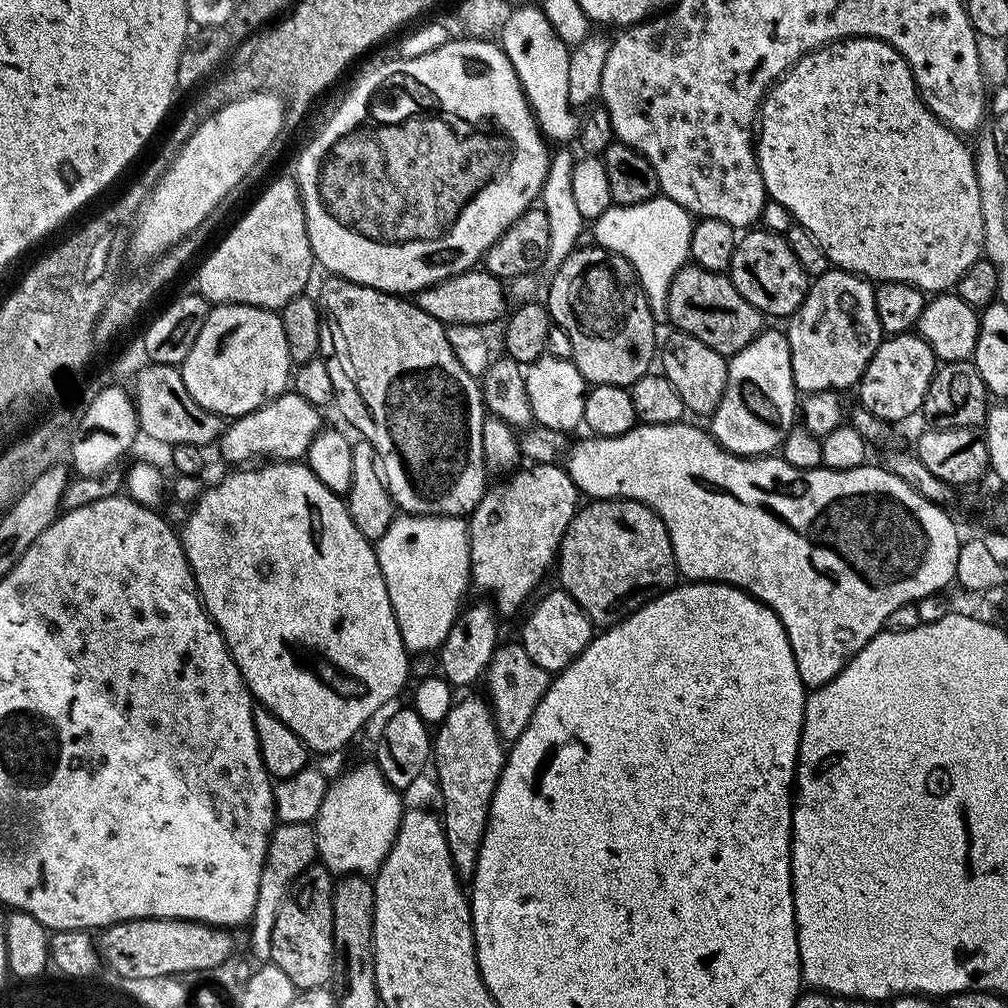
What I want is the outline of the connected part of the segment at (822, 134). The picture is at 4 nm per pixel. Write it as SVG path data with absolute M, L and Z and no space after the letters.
M849 38L841 40L834 44L826 44L822 48L816 49L814 52L803 56L800 61L789 68L775 84L769 88L768 93L764 95L764 103L760 106L760 115L758 117L758 135L755 137L756 161L760 167L762 174L762 182L764 189L768 192L769 200L778 202L782 206L786 206L786 210L790 210L793 221L801 224L806 230L810 230L810 234L814 234L814 238L818 242L818 246L822 246L822 250L826 254L829 265L842 268L846 272L852 272L855 276L863 276L865 280L873 282L883 282L885 280L893 280L894 282L906 282L913 284L916 288L921 288L925 294L944 294L949 290L955 289L956 284L962 278L962 274L966 274L966 270L970 270L970 266L974 266L974 262L981 259L983 253L983 220L982 205L979 202L978 178L975 174L975 162L973 160L974 152L971 147L964 145L965 137L961 133L956 132L953 128L948 128L935 114L924 105L924 99L920 96L920 89L916 86L916 80L912 77L912 71L907 62L902 58L902 54L897 48L892 48L884 40L873 40L871 38Z

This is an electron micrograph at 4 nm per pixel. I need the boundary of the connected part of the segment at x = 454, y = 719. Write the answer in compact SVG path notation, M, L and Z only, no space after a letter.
M483 695L468 696L465 700L457 699L438 724L434 732L431 759L436 764L436 780L440 783L440 800L444 803L442 823L446 844L449 847L450 858L457 878L461 882L471 881L478 866L478 854L482 850L482 838L486 834L486 822L490 814L490 802L494 798L494 790L498 786L498 778L504 769L506 748L499 734L496 733L496 723L492 717L492 705Z

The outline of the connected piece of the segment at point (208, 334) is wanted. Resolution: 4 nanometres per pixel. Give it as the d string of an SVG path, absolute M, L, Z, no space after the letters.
M218 304L209 311L190 354L184 359L180 373L194 402L206 410L217 412L219 416L235 418L261 408L275 396L283 396L289 387L293 368L294 361L286 346L286 334L275 311L255 308L249 304Z

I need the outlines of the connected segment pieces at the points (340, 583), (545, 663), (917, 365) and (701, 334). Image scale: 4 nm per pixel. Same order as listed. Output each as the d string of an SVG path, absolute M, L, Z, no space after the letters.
M268 462L263 466L248 466L243 470L232 470L213 488L205 487L198 499L191 505L188 521L182 525L184 553L192 576L196 579L196 590L200 601L204 603L208 616L218 626L238 670L242 674L248 693L259 707L270 710L313 753L336 752L343 744L352 740L352 735L375 714L384 708L404 688L408 680L408 659L410 653L404 647L394 610L390 606L390 594L386 594L386 582L378 566L376 549L373 541L367 540L354 526L348 513L347 503L337 493L332 492L309 470L304 462Z
M563 590L548 592L536 604L536 609L528 616L524 624L522 643L526 654L542 670L550 674L559 674L569 668L586 650L586 646L594 638L594 625L588 615Z
M903 332L900 336L881 339L874 358L870 358L870 366L866 366L860 379L858 404L880 420L908 420L921 411L937 367L935 354L919 334Z
M691 262L680 268L670 282L666 320L673 324L671 327L675 331L690 334L698 338L698 342L706 342L710 350L718 350L718 354L726 358L738 354L738 350L745 348L766 328L764 313L750 306L750 302L734 290L724 272L711 272Z

